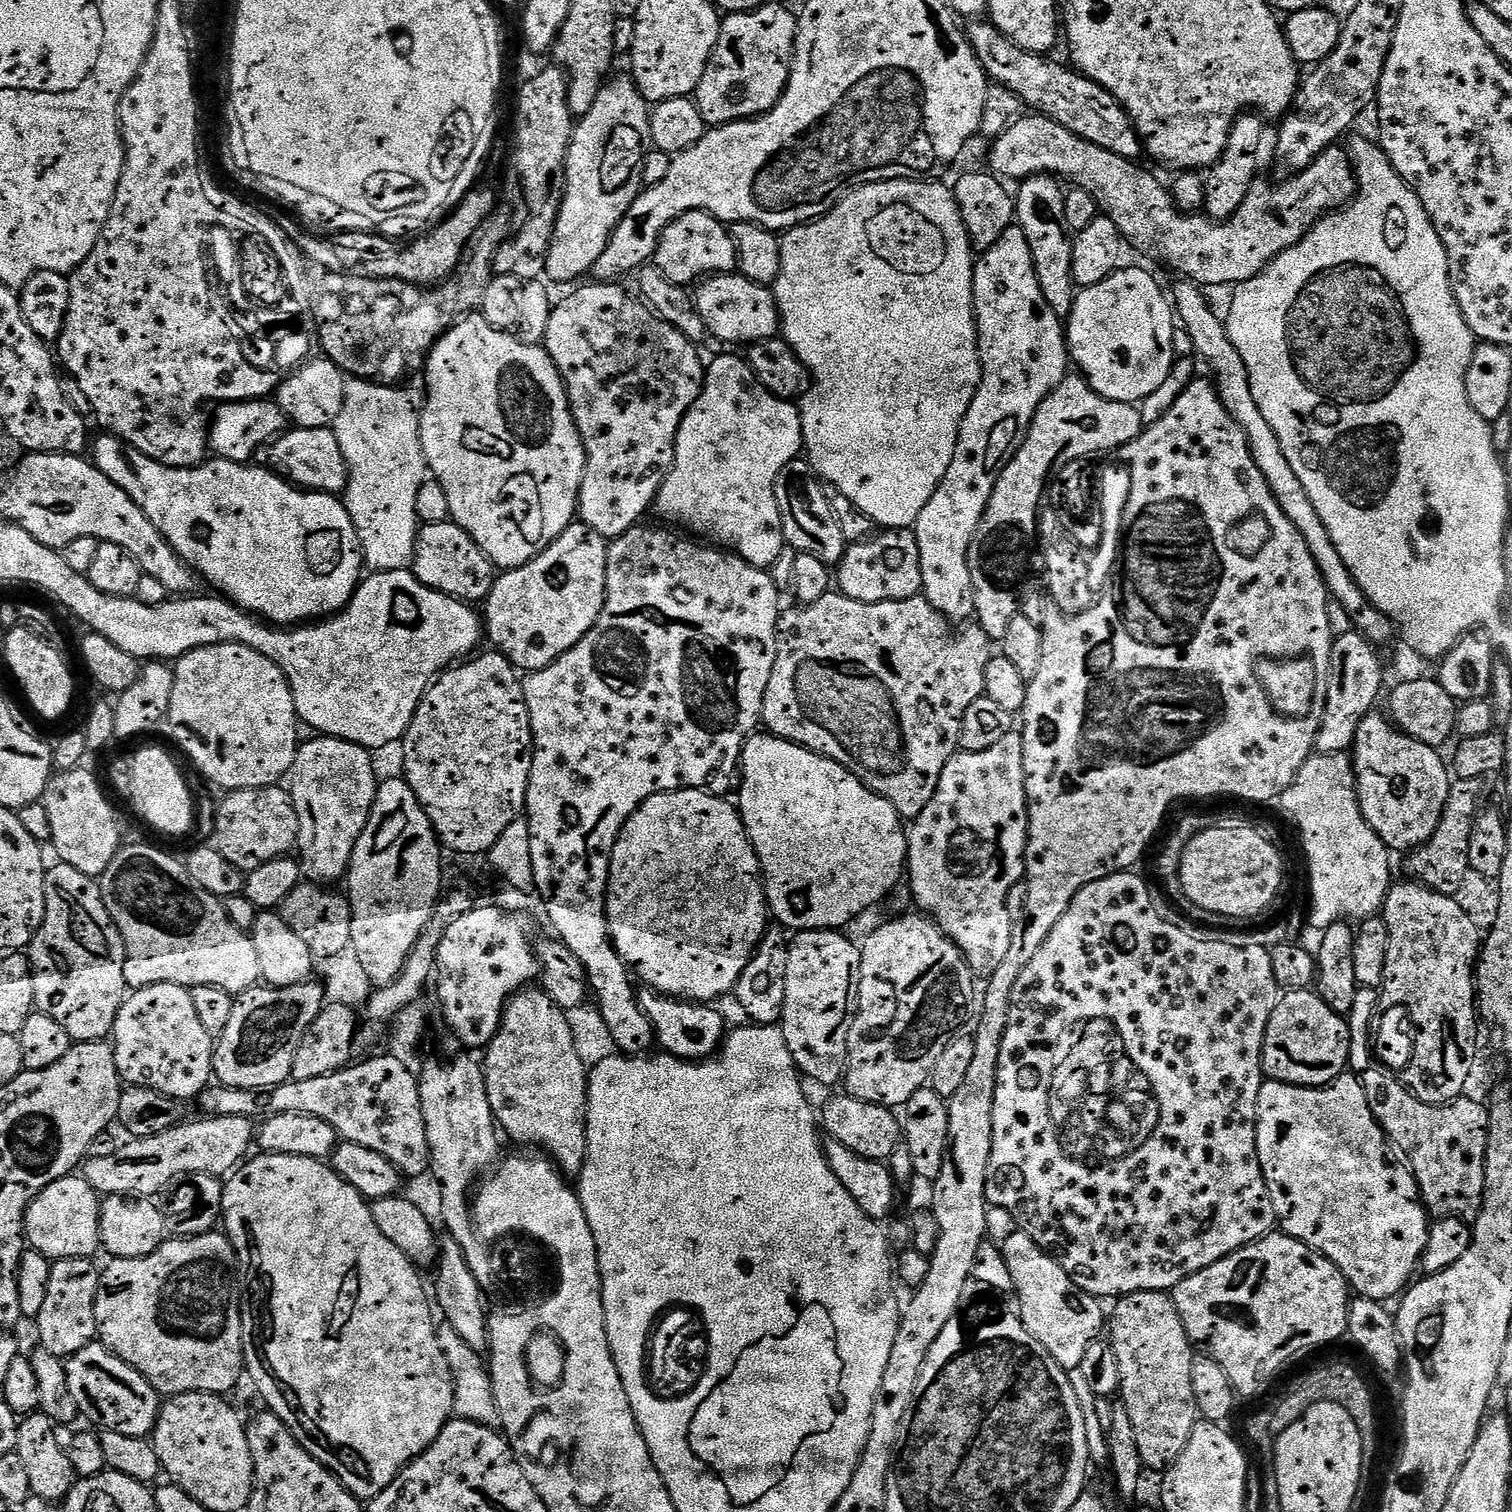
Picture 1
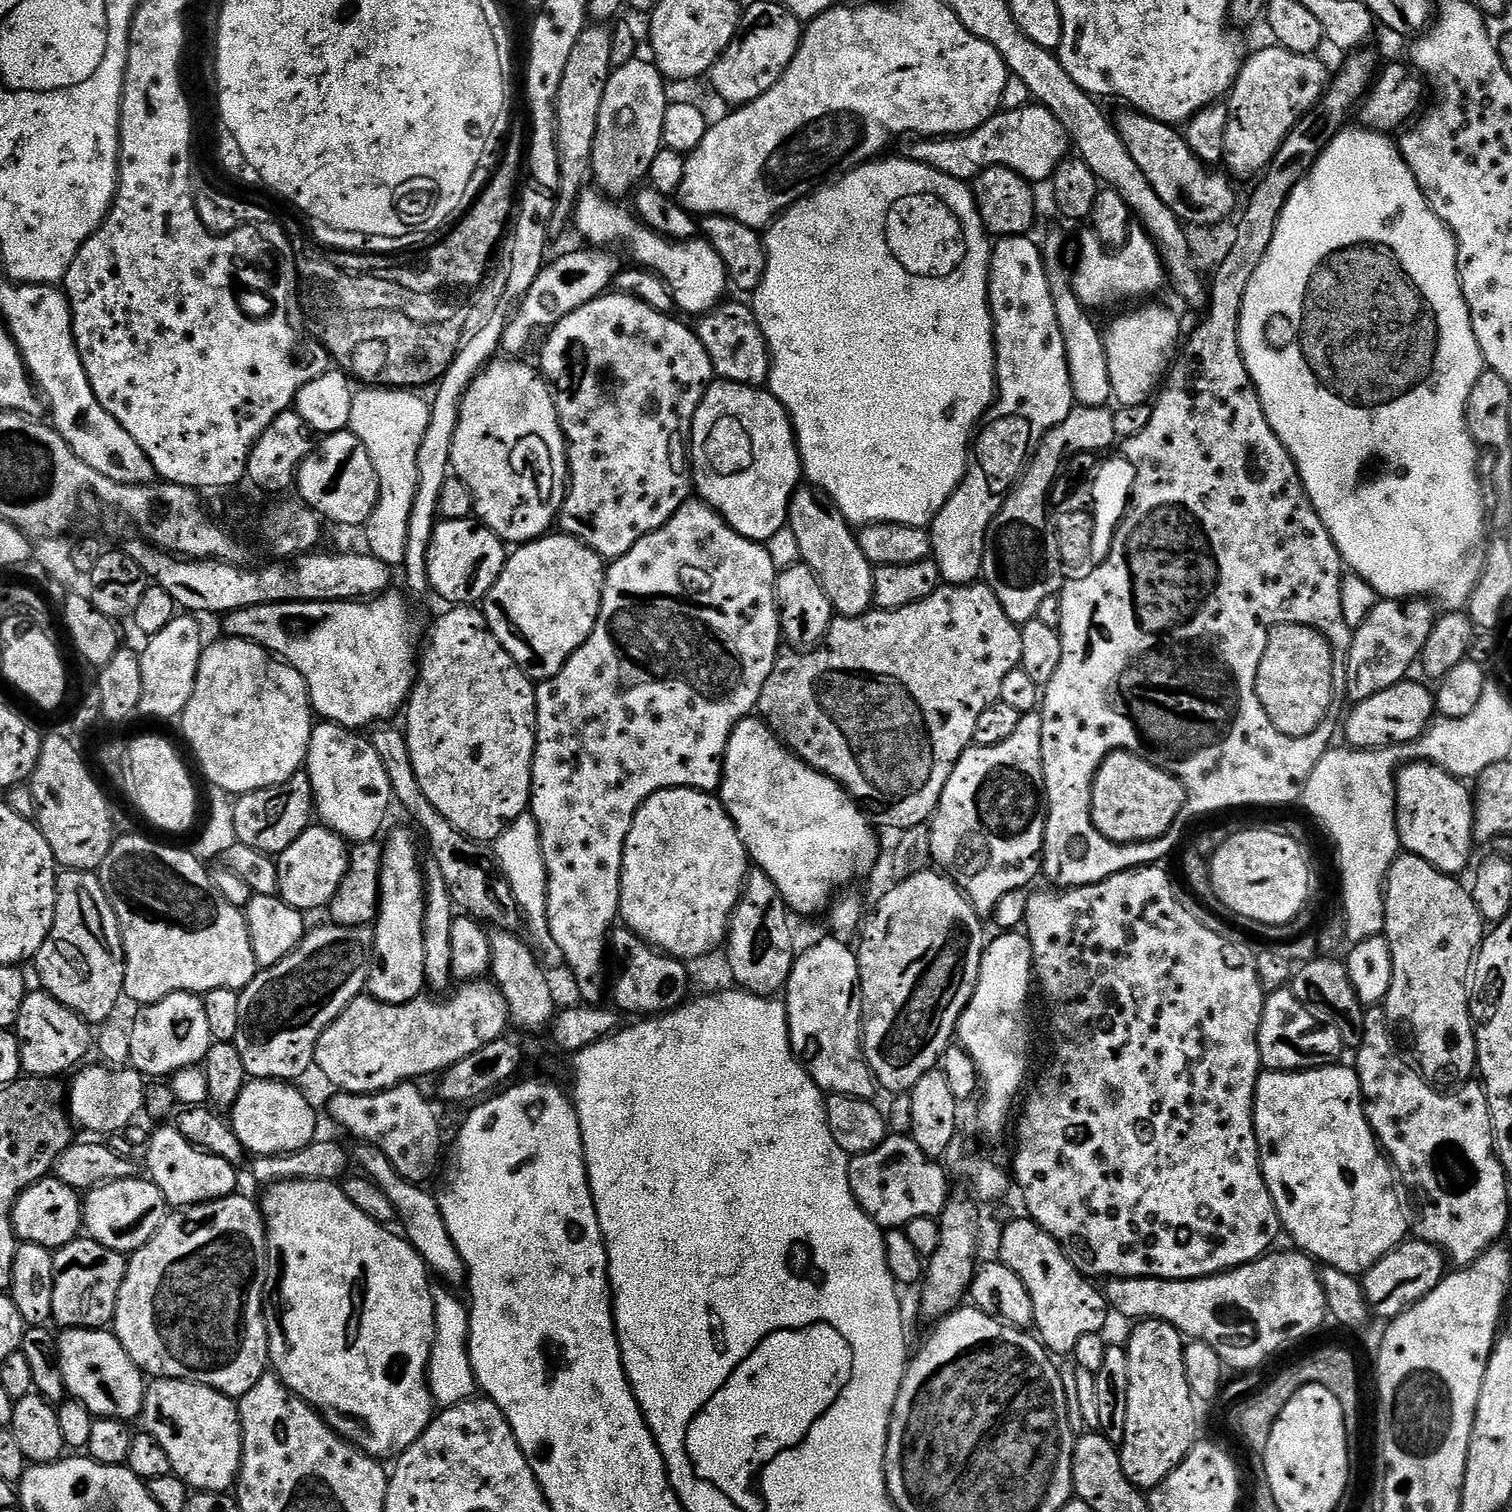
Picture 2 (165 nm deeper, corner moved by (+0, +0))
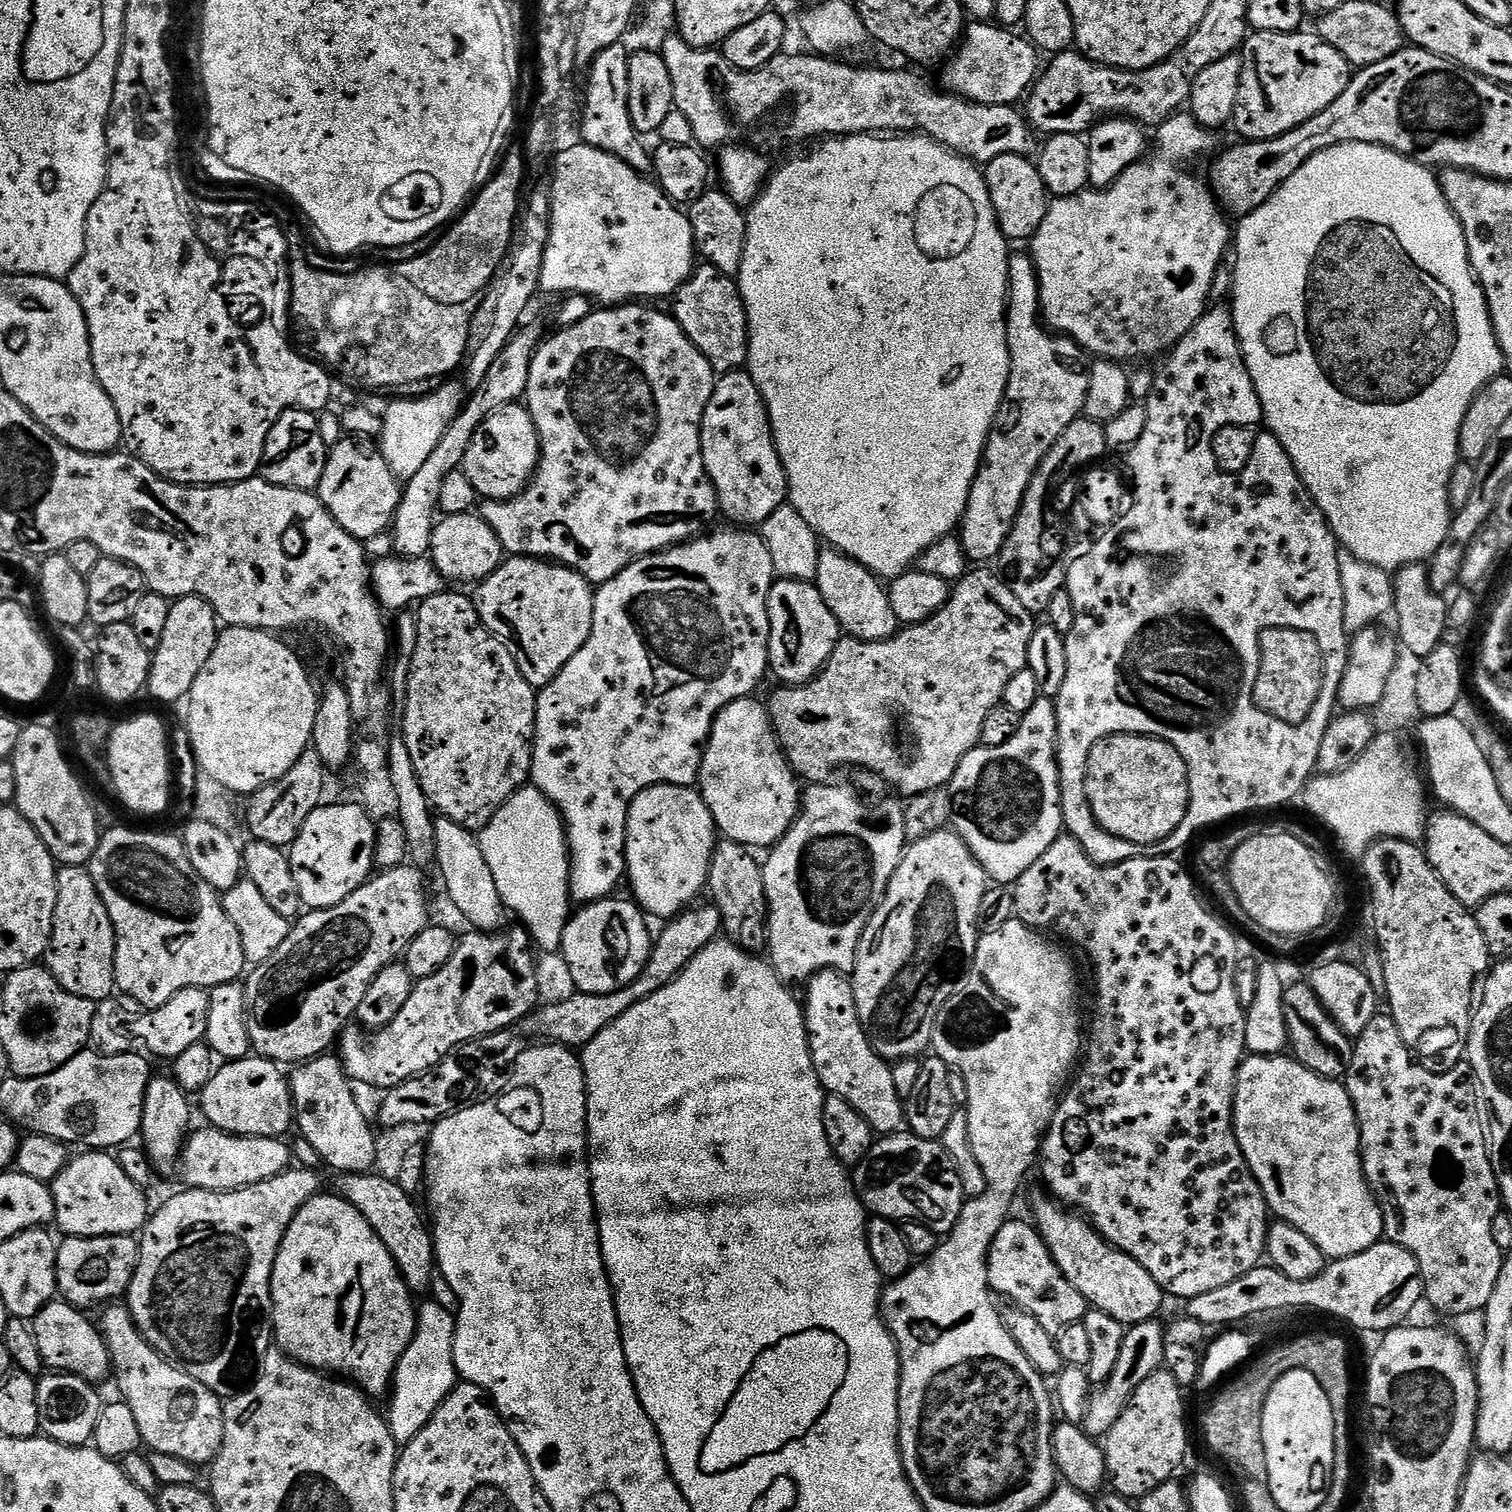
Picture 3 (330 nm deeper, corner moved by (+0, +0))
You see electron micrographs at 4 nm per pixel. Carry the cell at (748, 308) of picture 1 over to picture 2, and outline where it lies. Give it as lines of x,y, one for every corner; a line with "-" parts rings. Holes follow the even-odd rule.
585,187
576,202
574,213
574,228
576,224
581,238
589,240
592,243
589,245
600,250
612,246
608,244
625,244
632,255
631,263
660,276
672,291
673,305
689,312
693,318
703,316
725,299
724,291
729,291
730,288
728,275
726,266
722,266
722,258
718,258
718,250
714,250
714,246
710,246
703,238
670,240
667,236
660,236
637,219
631,211
628,213
616,204
619,203
613,202
595,187

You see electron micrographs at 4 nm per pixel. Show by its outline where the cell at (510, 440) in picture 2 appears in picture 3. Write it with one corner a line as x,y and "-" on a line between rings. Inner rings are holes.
517,402
490,414
490,418
478,426
474,438
470,438
470,450
466,450
462,471
470,478
470,486
474,486
477,497
511,500
528,487
539,461
540,439
532,415
523,403

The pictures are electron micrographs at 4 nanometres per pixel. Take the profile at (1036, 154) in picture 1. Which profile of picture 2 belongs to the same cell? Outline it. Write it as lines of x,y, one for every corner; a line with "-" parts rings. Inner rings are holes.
1039,106
1001,110
985,124
963,136
908,138
903,144
903,159
925,164
950,178
965,182
975,181
987,168
999,167
1014,170
1029,182
1048,182
1070,152
1068,131
1062,122
1058,122
1050,110

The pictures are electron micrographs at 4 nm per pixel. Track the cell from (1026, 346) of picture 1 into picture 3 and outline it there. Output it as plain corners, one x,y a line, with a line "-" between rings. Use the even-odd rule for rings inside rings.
1013,255
1008,262
1008,349
1010,350
1010,378
1008,395
1004,397
1000,412
996,415
996,427
988,436
980,469
972,483
964,519
960,522
958,535
969,561
984,566
987,560
995,561
1016,521
1022,498
1050,446
1062,438
1070,422
1081,419
1088,389
1089,365
1084,365
1086,353
1080,345
1063,334
1049,330
1040,310
1040,287
1036,266
1031,255

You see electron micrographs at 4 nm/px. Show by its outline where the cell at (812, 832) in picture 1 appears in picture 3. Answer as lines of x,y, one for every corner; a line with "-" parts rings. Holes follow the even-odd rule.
756,698
736,700
716,715
712,733
704,745
698,791
714,818
719,835
753,850
771,849
796,821
802,807
802,784
784,757
780,741
772,729
767,707
763,703
759,704

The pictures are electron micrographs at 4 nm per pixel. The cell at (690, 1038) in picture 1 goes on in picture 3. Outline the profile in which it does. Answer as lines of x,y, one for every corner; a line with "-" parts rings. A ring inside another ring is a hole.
628,898
616,899
583,905
559,933
558,952
570,966
578,992
614,994
633,984
648,964
654,943
653,933
648,933
649,921
639,904

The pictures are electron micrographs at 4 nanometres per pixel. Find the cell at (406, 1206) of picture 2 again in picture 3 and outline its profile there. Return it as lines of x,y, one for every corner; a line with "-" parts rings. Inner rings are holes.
325,1054
305,1061
291,1071
289,1084
292,1087
297,1129
300,1128
301,1137
316,1148
323,1163
340,1174
373,1171
377,1135
359,1106
352,1090
353,1085
339,1059
335,1055

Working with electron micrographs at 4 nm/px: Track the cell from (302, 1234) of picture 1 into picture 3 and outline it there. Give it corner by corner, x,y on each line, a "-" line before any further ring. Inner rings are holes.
317,1194
313,1196
311,1200
306,1202
306,1206
302,1206
296,1212
295,1218
290,1222
290,1226
286,1230
286,1234
280,1243
280,1249
276,1255
274,1270
272,1271
270,1328
271,1331
276,1331
274,1344
275,1347
282,1349
287,1356
294,1358
308,1368
314,1368
316,1371
325,1374
335,1374
337,1377
355,1384
356,1387
361,1388
369,1398
377,1398
376,1396
387,1397
392,1387
392,1378
396,1375
398,1362
402,1358
402,1354
410,1346
410,1342
416,1333
416,1313
418,1308
415,1303
412,1305
414,1296
413,1293
409,1292
406,1286
404,1275
398,1270
398,1266
394,1262
390,1250
386,1250
386,1246
374,1234
370,1222
366,1222
364,1215
362,1215
353,1204
343,1200
340,1195
324,1195
325,1194

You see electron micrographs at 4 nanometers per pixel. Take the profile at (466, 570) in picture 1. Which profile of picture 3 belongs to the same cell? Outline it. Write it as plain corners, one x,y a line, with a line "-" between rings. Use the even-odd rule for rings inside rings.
467,512
437,519
436,529
432,531
430,558
434,566
438,566
440,577
449,585
472,584
471,586
476,586
486,578
490,578
490,574
498,571
506,559
506,553
502,542
498,542
498,534
490,530
484,517

